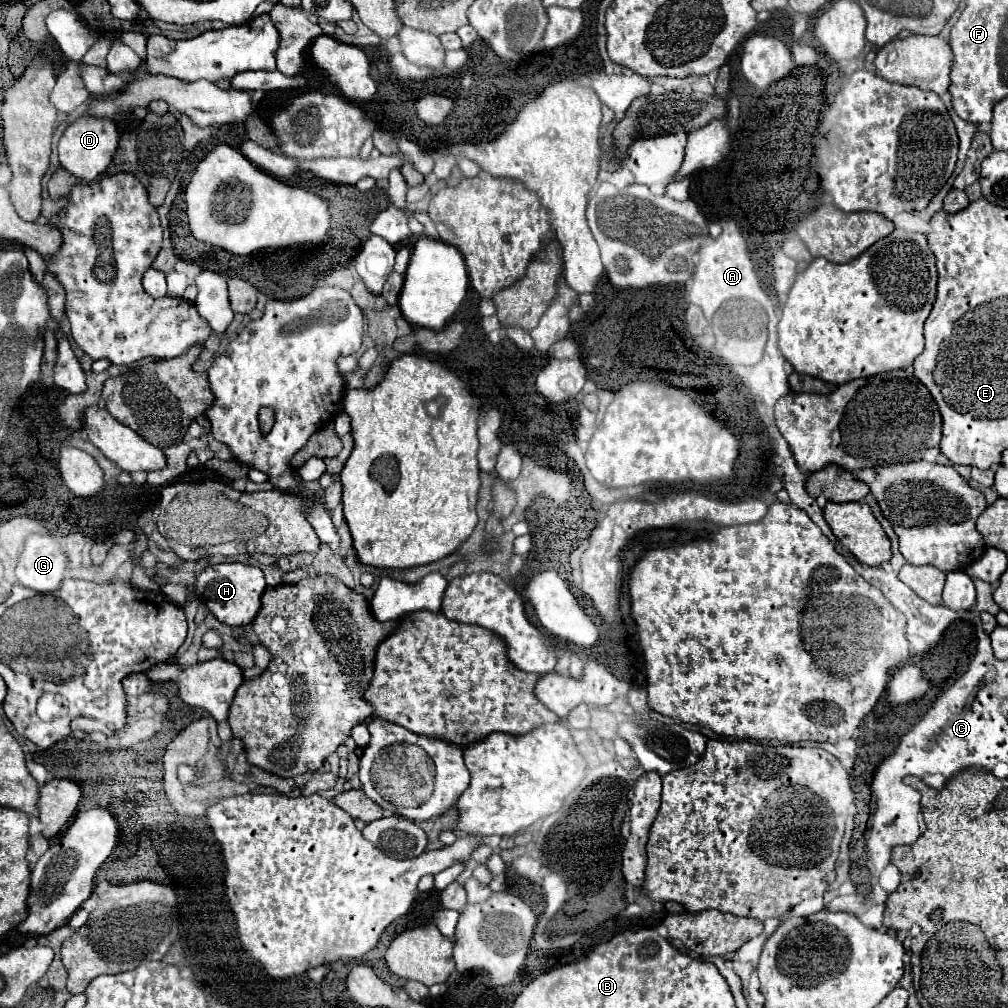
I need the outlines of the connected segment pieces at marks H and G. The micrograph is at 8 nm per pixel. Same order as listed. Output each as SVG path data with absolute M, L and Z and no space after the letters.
M216 564L204 568L194 582L194 596L224 624L244 626L254 620L260 610L260 598L266 590L266 580L260 568L248 564Z
M34 534L26 540L16 566L18 584L40 594L60 588L66 570L66 556L54 536Z

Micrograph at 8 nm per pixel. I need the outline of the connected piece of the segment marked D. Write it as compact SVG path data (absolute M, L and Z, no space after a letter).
M80 116L74 122L68 124L64 130L60 142L58 142L58 154L60 154L60 164L74 174L80 180L96 180L112 162L112 156L118 148L118 128L112 118L96 118L96 116Z

